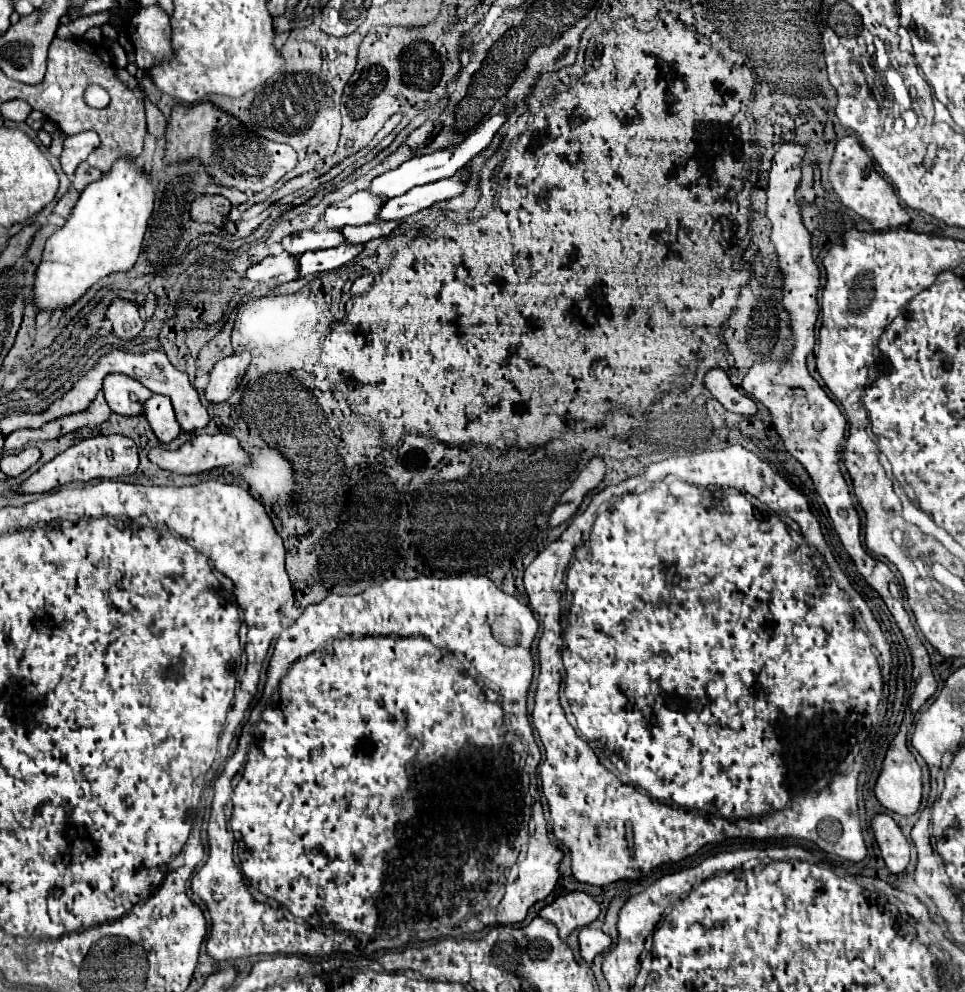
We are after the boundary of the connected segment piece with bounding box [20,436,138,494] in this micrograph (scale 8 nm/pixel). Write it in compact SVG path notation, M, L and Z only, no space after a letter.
M94 436L70 446L66 452L58 454L54 460L44 464L38 472L34 472L20 488L20 492L34 494L34 492L50 492L56 486L68 482L88 482L88 480L102 480L102 478L120 478L130 476L138 468L138 450L134 440L126 436Z

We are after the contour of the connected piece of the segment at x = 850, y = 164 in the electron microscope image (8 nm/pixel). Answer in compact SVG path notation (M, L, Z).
M844 136L838 140L834 158L830 164L830 182L834 192L840 196L842 204L848 206L850 210L858 212L866 220L872 222L876 230L886 230L886 228L896 228L900 224L908 224L910 216L906 210L900 206L898 196L890 194L890 182L884 180L876 170L872 158L866 154L866 150L860 146L860 142L854 136Z

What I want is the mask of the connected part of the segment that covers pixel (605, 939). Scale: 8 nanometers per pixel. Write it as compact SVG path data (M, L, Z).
M594 928L580 930L580 956L586 962L592 962L594 956L610 950L610 946L612 946L612 940L602 930L594 930Z

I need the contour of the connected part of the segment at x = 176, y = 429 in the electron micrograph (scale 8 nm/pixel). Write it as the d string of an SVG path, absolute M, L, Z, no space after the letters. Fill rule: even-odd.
M154 394L150 400L146 400L146 420L150 422L156 438L162 444L172 442L180 434L180 424L176 420L174 408L170 404L170 398L162 394Z

